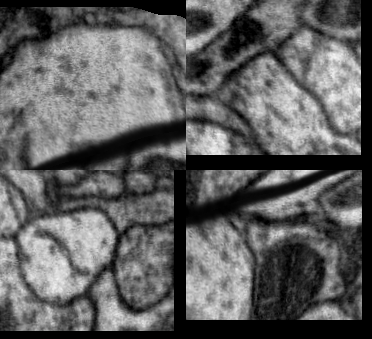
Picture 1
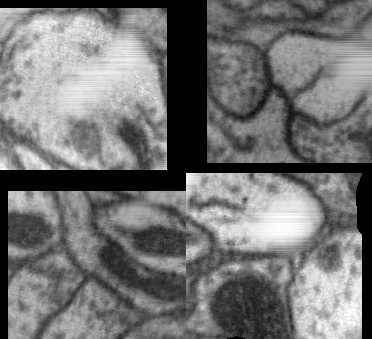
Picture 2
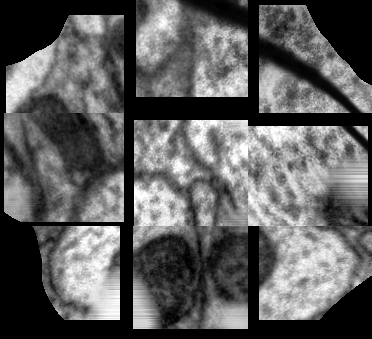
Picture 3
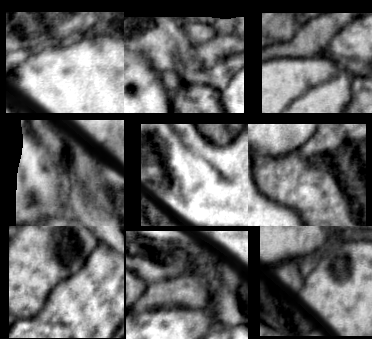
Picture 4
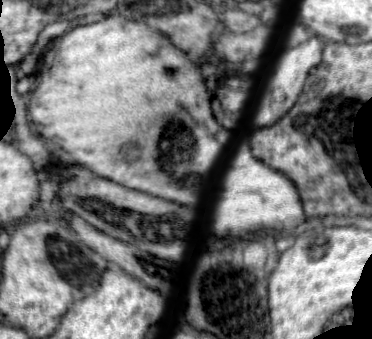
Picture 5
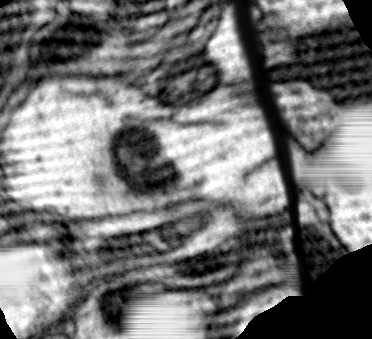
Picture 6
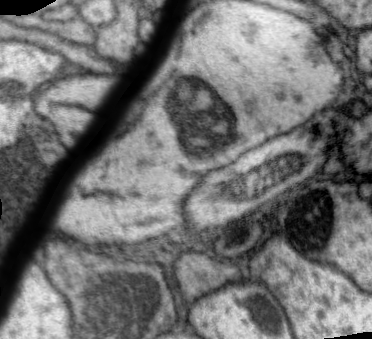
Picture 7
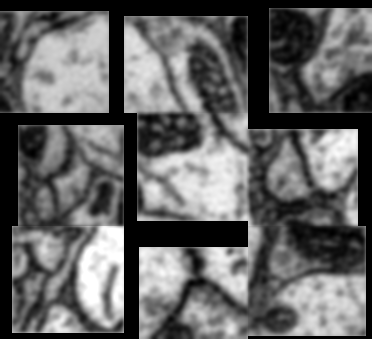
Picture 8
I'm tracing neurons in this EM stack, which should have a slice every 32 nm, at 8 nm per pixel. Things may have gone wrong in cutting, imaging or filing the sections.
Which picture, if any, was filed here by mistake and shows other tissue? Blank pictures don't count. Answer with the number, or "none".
3

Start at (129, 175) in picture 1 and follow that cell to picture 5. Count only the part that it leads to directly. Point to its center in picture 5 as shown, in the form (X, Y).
(238, 22)

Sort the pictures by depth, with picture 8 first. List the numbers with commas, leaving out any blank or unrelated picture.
8, 7, 6, 5, 4, 2, 1

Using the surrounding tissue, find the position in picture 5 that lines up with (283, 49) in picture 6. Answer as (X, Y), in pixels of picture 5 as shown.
(313, 99)

